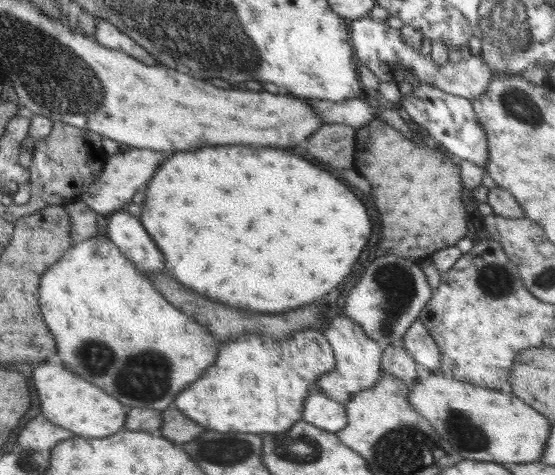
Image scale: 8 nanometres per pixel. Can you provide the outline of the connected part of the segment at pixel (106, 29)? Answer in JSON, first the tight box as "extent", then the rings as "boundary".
{"extent":[93,19,156,65],"boundary":[[[99,19],[93,36],[101,45],[110,49],[118,49],[128,53],[131,57],[138,59],[142,63],[156,65],[156,59],[148,51],[137,45],[130,36],[119,31],[108,19]]]}

